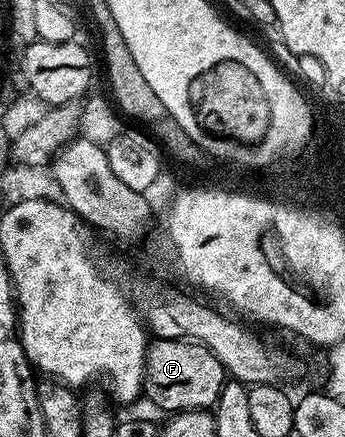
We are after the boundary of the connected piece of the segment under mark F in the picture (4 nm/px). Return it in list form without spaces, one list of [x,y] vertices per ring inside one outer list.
[[[156,339],[148,346],[143,392],[146,399],[167,413],[213,408],[225,382],[224,366],[202,343]]]

